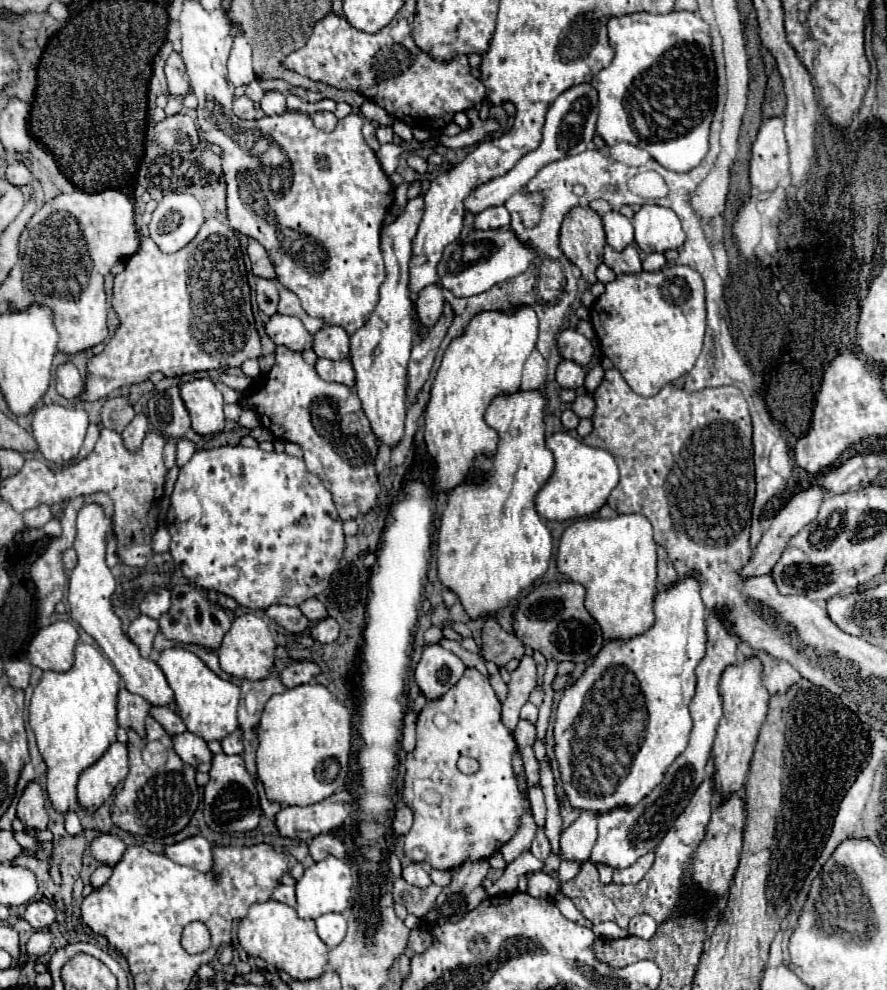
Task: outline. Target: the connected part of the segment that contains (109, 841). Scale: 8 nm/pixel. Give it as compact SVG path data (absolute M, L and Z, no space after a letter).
M98 835L90 843L92 857L98 863L104 863L108 867L114 867L118 863L118 859L122 857L124 849L126 849L126 845L118 837L112 837L112 835Z

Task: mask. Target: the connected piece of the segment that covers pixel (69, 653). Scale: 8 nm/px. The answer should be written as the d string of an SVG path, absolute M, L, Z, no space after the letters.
M68 621L42 627L28 647L28 661L42 671L68 671L74 663L78 631Z

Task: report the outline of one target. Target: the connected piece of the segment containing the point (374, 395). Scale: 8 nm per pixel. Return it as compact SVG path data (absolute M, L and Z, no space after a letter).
M424 197L408 201L404 213L382 229L382 255L386 261L386 281L380 287L380 301L372 311L368 323L350 337L350 363L356 371L356 393L362 401L364 413L380 445L394 449L404 437L406 403L406 367L414 339L412 301L408 291L408 261L412 255L412 239L424 215Z

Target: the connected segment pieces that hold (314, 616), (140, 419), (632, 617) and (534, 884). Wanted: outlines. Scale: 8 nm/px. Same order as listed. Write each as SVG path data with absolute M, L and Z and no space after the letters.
M308 599L306 603L300 605L300 611L302 611L312 623L316 623L316 621L320 621L320 619L326 617L326 607L322 607L322 603L320 603L318 599Z
M136 415L132 419L132 423L122 431L122 439L124 439L126 449L138 451L142 447L142 441L144 441L144 435L146 435L146 427L148 427L146 415Z
M626 513L614 519L582 517L570 523L560 539L556 555L558 571L570 581L586 587L586 609L602 627L606 639L630 639L650 629L654 623L652 601L656 595L656 543L652 539L652 525L640 513Z
M536 871L528 875L528 893L532 897L544 897L552 899L558 893L558 881L554 881L548 873Z

